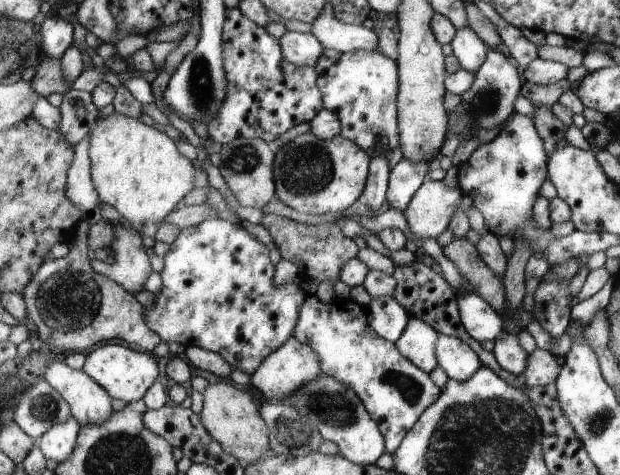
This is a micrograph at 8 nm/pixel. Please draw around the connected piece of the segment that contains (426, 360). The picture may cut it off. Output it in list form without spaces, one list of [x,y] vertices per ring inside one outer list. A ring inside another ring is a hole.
[[[410,316],[406,330],[396,339],[397,348],[412,364],[430,374],[438,366],[435,342],[439,334],[423,320]]]

